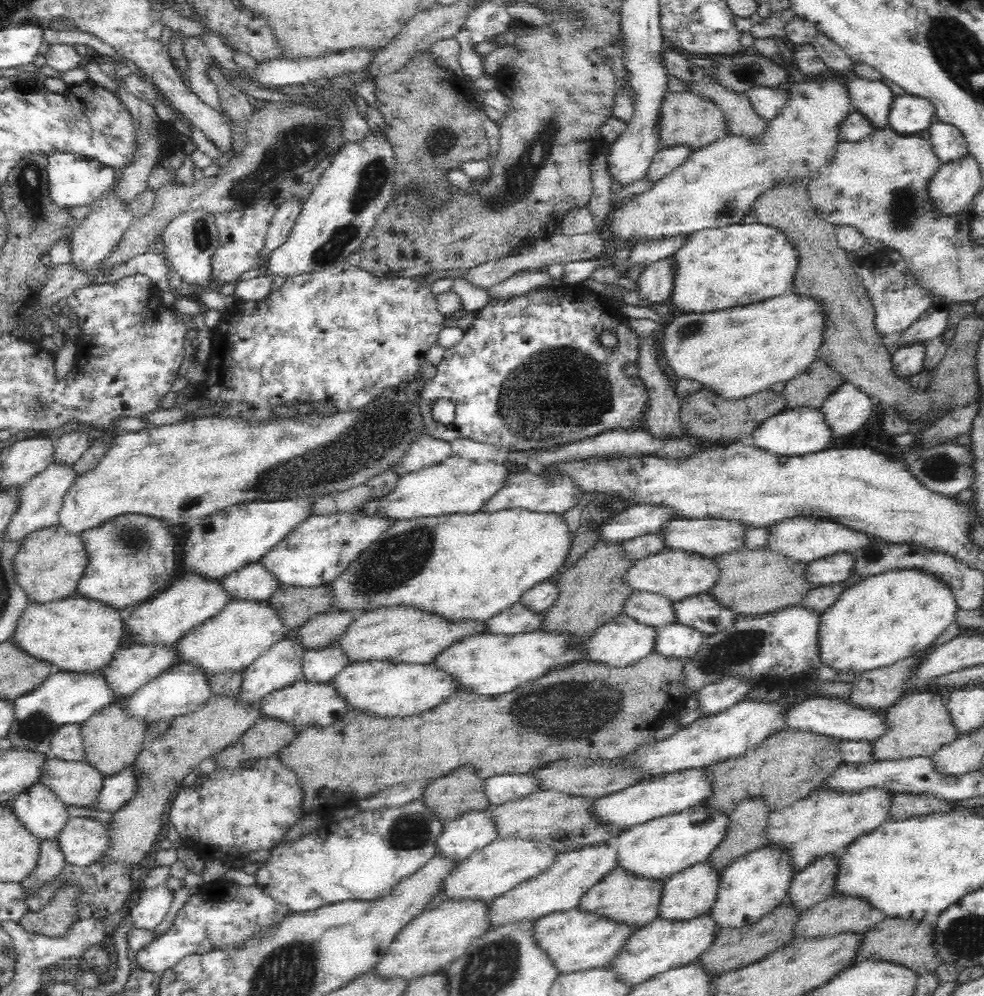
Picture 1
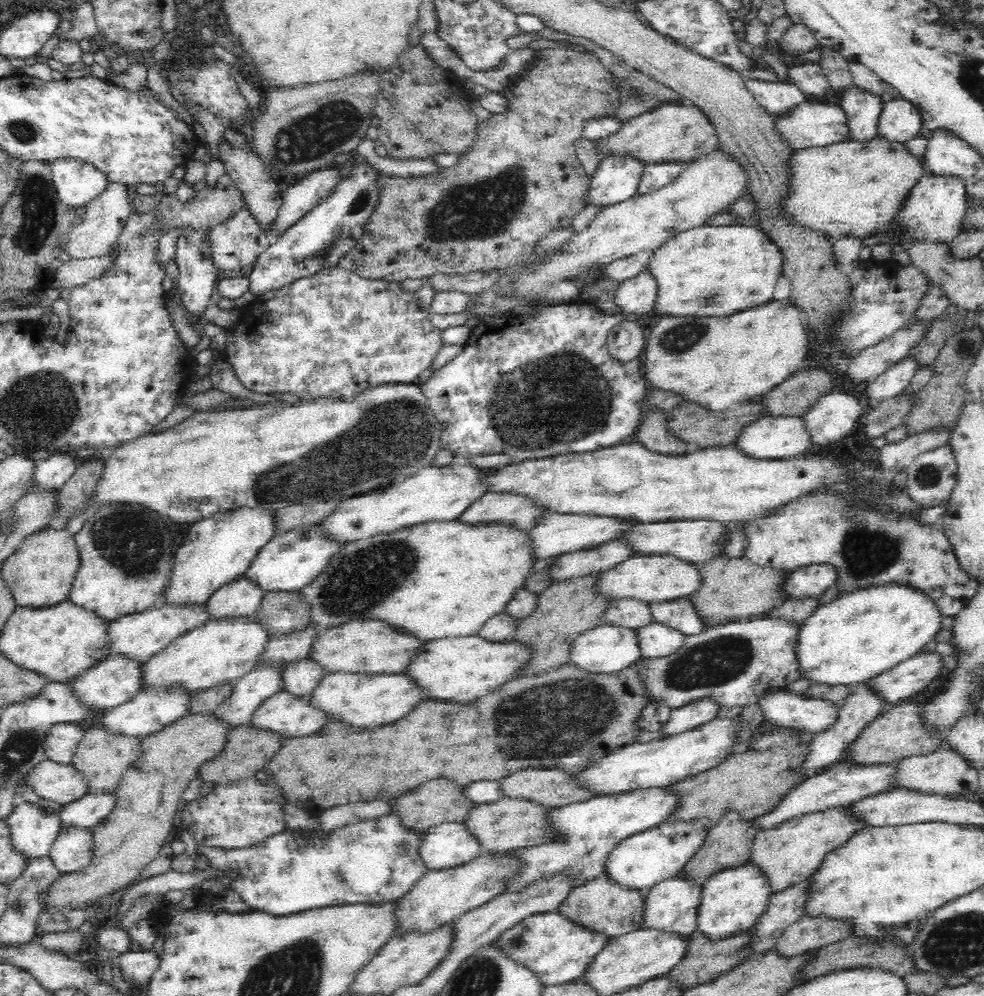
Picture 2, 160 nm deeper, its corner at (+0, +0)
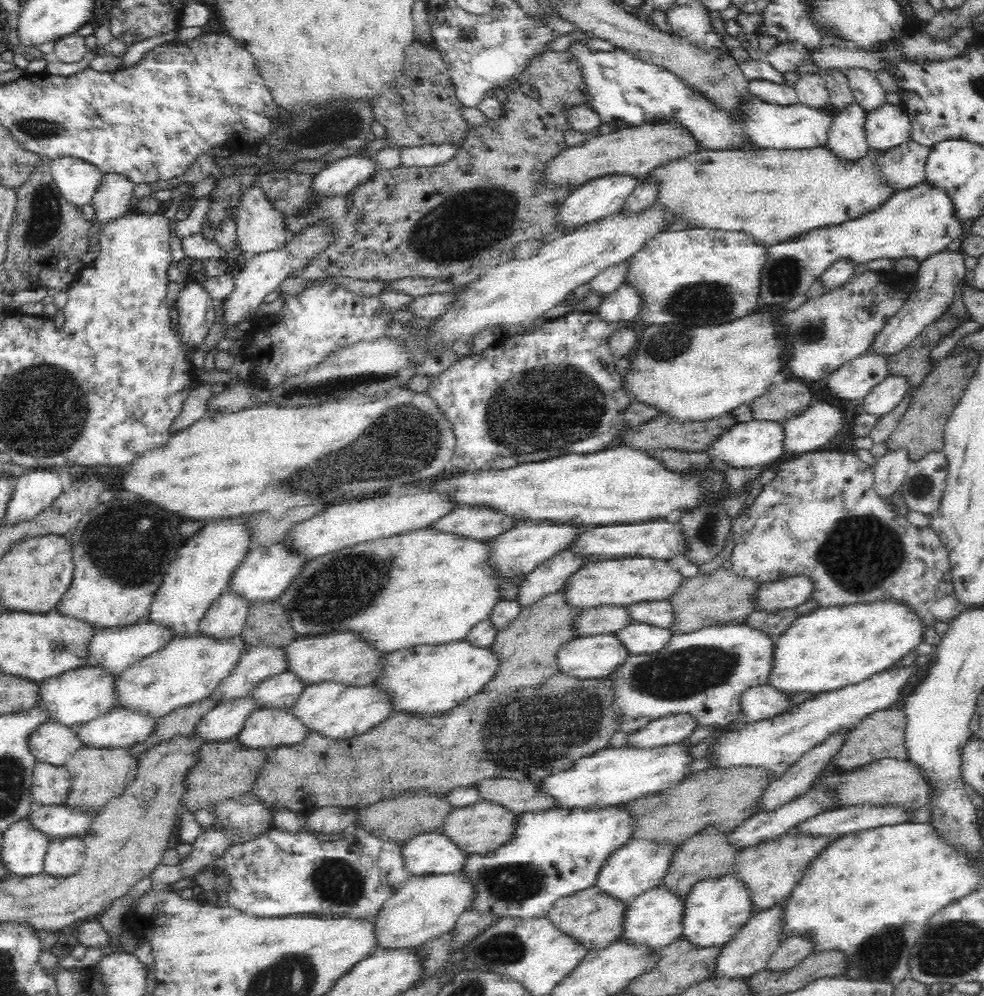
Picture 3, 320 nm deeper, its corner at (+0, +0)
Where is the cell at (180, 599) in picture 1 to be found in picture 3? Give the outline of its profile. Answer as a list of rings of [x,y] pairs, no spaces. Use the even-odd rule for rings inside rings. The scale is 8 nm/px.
[[[146,619],[137,624],[118,626],[118,628],[97,627],[88,646],[88,649],[90,649],[90,654],[88,654],[89,663],[102,665],[118,676],[126,668],[130,668],[132,664],[140,662],[143,658],[166,646],[174,637],[176,637],[174,628]]]

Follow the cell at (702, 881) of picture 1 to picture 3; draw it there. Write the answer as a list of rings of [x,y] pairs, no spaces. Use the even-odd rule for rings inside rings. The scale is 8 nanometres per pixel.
[[[664,884],[628,900],[621,939],[651,946],[655,951],[674,944],[684,932],[684,912],[686,912],[686,901],[684,900],[685,897],[680,897]]]

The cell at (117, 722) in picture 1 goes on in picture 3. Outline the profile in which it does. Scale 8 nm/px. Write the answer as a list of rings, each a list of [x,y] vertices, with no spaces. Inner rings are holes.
[[[83,746],[79,748],[65,764],[72,777],[71,790],[66,803],[98,814],[107,802],[121,794],[124,786],[136,774],[138,764],[139,759],[132,754],[129,747]]]

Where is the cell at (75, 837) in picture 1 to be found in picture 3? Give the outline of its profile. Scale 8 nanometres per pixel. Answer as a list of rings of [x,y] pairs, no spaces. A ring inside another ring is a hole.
[[[73,836],[56,839],[48,846],[44,860],[46,873],[57,877],[76,874],[84,866],[86,845],[83,838]]]

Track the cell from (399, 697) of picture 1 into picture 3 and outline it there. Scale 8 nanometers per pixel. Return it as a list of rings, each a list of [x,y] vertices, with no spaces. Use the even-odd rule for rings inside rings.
[[[326,681],[310,683],[290,709],[311,731],[318,731],[324,737],[338,742],[360,736],[378,726],[392,714],[395,706],[391,695],[378,685],[358,686]]]

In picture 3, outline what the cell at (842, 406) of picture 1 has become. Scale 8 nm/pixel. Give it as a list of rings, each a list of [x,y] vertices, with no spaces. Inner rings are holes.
[[[830,402],[811,404],[804,414],[784,422],[787,454],[804,454],[823,450],[828,442],[844,428],[846,412]]]

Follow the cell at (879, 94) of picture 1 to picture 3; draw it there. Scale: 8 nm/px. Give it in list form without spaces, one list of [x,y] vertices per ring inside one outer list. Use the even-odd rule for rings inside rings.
[[[856,100],[838,110],[830,126],[827,148],[850,161],[866,155],[870,148],[866,131],[868,114]]]

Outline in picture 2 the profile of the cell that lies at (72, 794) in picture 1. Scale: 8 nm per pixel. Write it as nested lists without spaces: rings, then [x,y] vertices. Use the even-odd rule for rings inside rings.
[[[48,758],[39,762],[26,776],[26,784],[46,800],[66,805],[88,794],[88,781],[75,766]]]

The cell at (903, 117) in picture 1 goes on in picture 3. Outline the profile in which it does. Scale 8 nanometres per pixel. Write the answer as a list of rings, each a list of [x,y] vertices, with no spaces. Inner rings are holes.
[[[884,104],[868,114],[867,142],[884,152],[911,139],[912,123],[902,105]]]

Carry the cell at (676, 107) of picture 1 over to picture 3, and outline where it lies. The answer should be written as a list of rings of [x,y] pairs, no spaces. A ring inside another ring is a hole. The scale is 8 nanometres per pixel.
[[[666,118],[661,121],[642,122],[639,125],[616,129],[602,136],[588,137],[581,146],[569,147],[552,162],[544,172],[548,181],[563,185],[570,183],[579,187],[588,179],[612,173],[628,173],[636,178],[647,177],[656,168],[666,166],[668,162],[680,160],[703,151],[703,147],[691,134],[688,127],[678,122],[676,118]]]

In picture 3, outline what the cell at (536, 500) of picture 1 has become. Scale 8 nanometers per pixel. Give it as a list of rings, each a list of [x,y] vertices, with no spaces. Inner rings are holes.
[[[460,504],[432,527],[448,533],[468,535],[473,539],[491,540],[512,530],[519,521],[518,517],[491,506]]]

